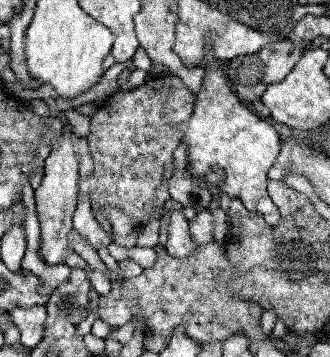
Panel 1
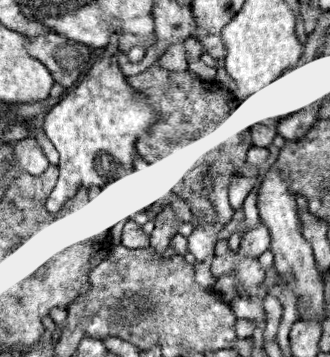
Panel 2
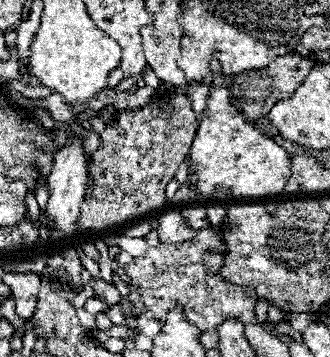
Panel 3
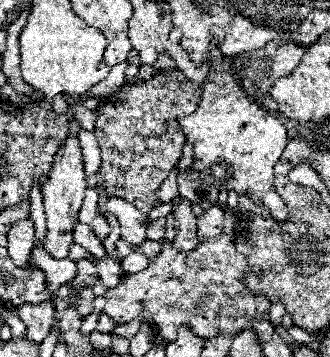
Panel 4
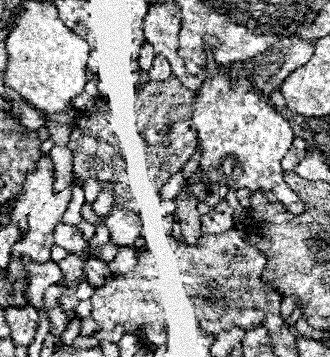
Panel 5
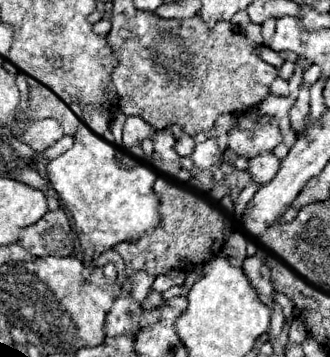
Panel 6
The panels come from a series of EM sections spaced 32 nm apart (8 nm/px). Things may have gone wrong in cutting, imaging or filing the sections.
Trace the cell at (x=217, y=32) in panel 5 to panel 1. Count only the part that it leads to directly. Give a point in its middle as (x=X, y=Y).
(x=223, y=3)

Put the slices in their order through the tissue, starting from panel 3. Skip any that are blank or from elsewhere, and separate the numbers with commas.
3, 1, 4, 5, 2, 6

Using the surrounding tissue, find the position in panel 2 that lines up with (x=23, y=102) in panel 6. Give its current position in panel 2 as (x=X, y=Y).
(x=2, y=181)

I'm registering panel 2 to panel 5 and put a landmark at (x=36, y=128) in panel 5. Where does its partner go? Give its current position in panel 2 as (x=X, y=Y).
(x=286, y=136)

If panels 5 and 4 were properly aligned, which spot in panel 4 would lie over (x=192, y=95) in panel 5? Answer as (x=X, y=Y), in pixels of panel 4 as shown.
(x=195, y=87)

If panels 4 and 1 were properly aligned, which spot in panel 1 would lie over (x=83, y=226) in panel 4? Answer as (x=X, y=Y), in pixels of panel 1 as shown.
(x=76, y=231)

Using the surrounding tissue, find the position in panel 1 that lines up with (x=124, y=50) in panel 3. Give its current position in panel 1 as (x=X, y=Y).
(x=116, y=36)

